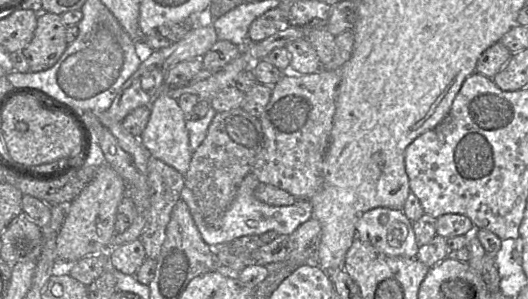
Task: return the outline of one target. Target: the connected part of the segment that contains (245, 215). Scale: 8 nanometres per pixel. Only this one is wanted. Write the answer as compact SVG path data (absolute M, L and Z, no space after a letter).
M252 173L248 174L240 184L233 202L220 223L212 226L204 221L192 191L187 186L183 187L181 199L187 204L193 221L208 246L217 246L242 236L261 235L269 231L275 231L279 235L290 235L312 217L312 205L307 199L297 199L293 205L283 206L273 206L259 201L253 193L259 183L260 181Z

